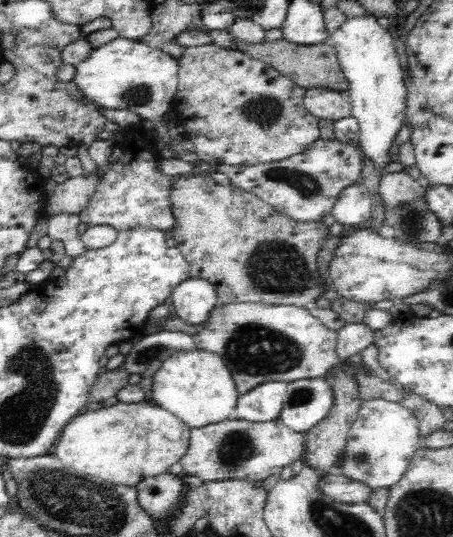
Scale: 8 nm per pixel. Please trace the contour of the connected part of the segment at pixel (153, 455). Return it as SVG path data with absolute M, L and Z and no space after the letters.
M151 400L124 403L117 402L97 410L82 410L76 414L58 434L49 452L61 465L79 470L83 474L97 474L101 480L113 484L133 486L142 480L168 472L168 468L179 463L189 451L191 426L171 411L156 405Z

